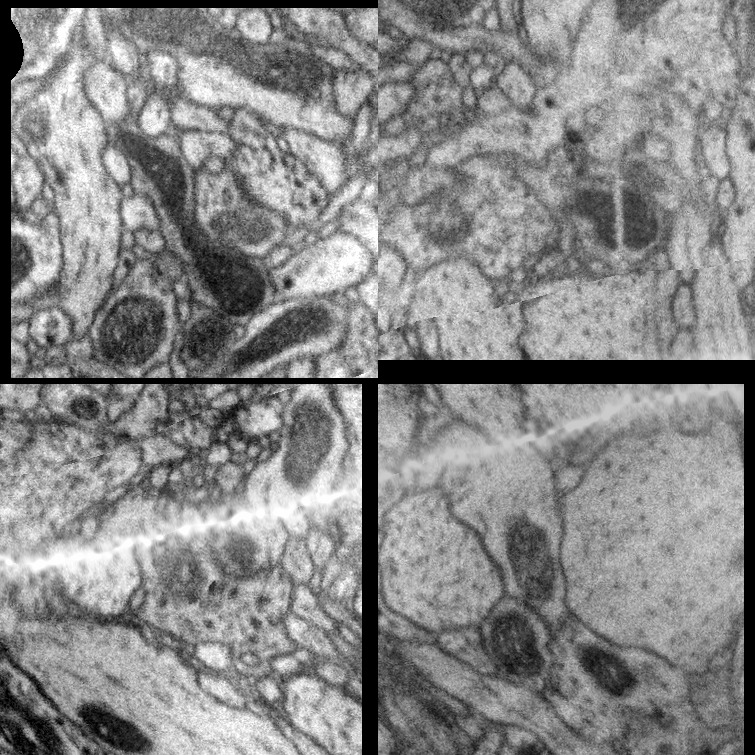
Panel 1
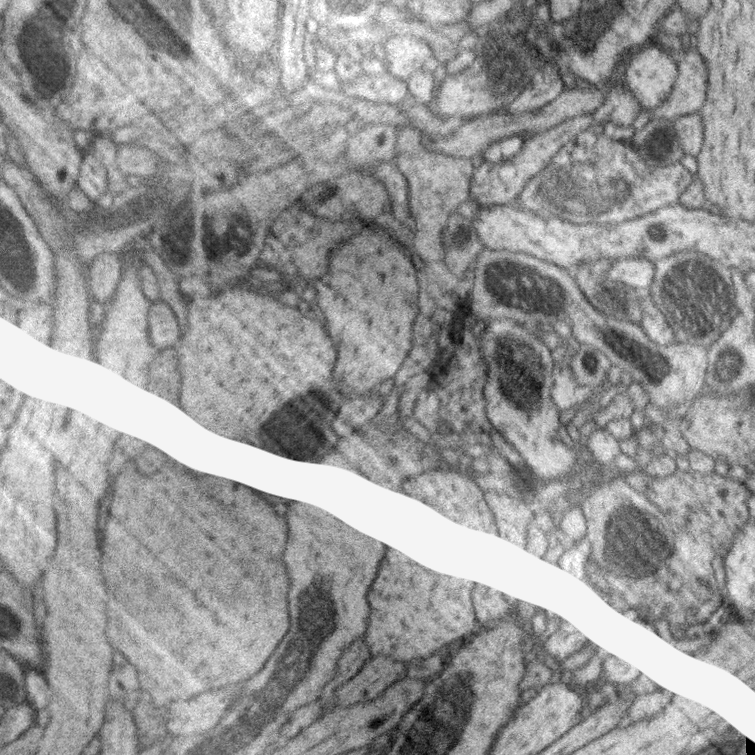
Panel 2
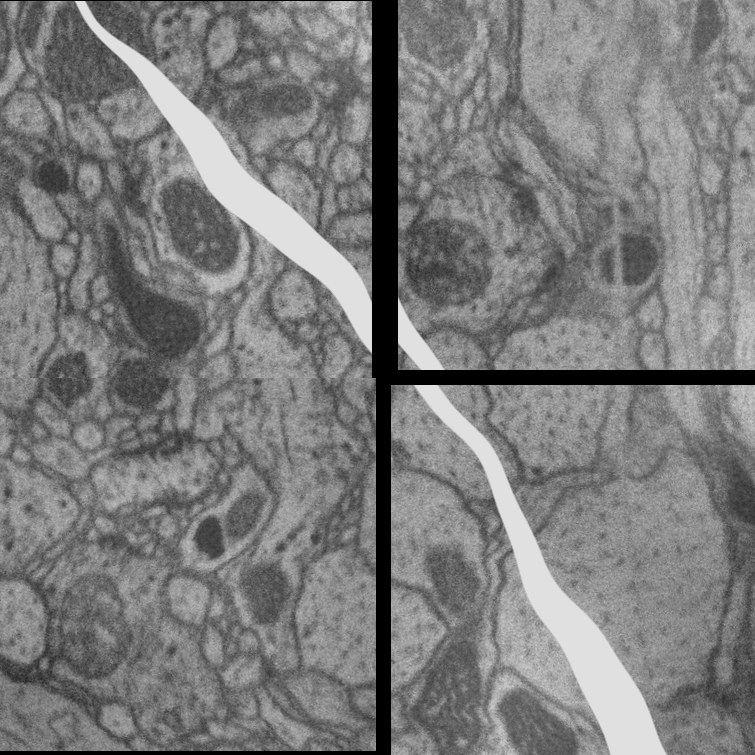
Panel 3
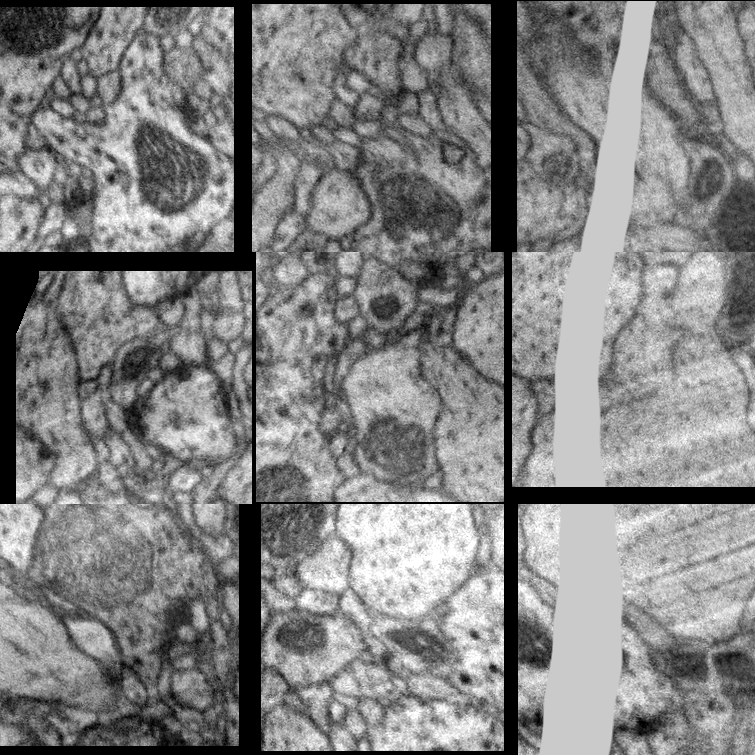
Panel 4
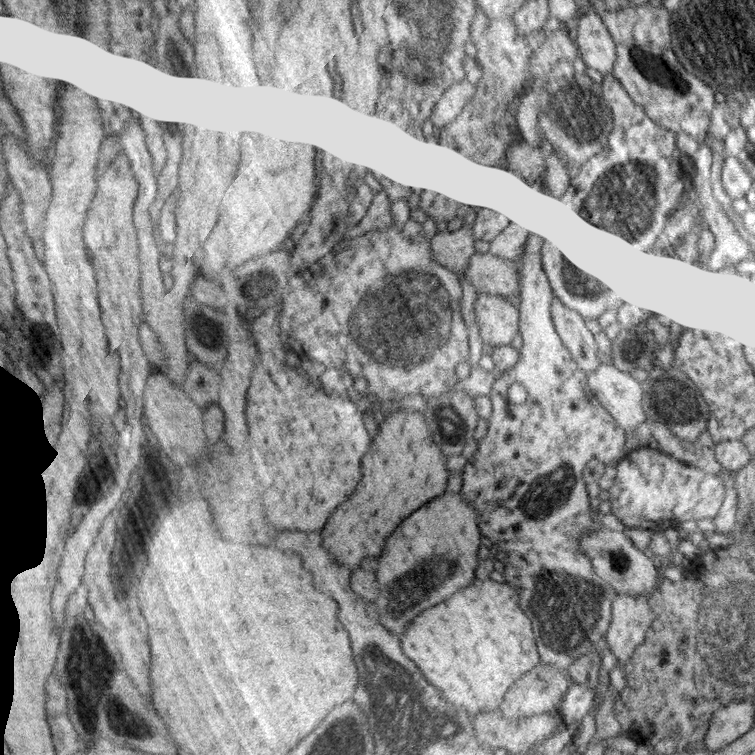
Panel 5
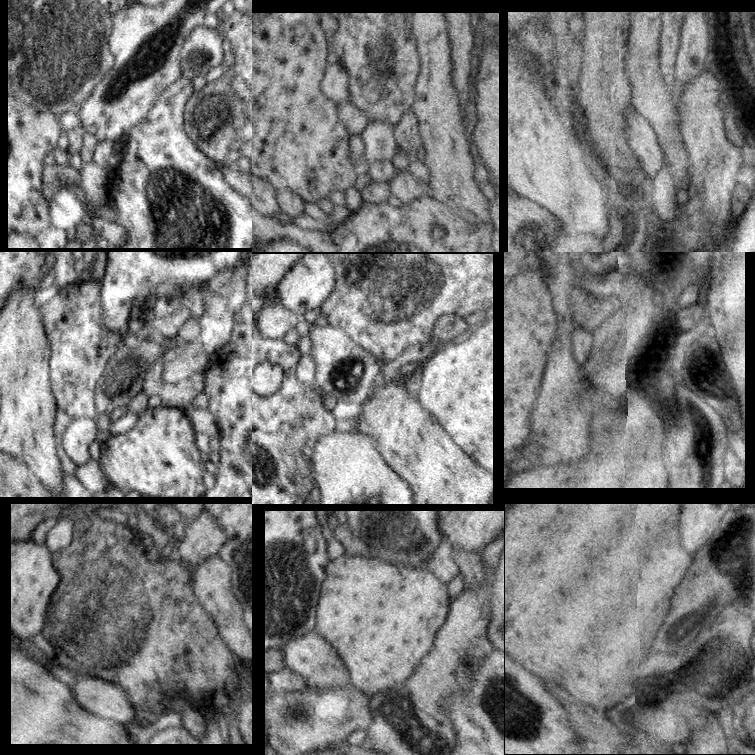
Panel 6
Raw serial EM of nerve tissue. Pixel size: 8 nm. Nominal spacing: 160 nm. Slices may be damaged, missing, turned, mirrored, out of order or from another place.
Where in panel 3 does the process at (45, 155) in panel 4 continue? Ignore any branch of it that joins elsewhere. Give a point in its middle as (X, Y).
(91, 179)

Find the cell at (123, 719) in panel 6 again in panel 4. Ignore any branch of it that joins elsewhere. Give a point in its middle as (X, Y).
(93, 637)

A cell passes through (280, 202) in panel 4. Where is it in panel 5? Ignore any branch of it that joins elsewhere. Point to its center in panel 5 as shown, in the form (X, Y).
(499, 277)

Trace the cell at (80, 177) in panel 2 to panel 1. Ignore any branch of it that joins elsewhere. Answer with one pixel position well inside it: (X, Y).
(716, 142)

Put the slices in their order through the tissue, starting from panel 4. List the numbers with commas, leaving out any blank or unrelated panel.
4, 6, 5, 3, 1, 2

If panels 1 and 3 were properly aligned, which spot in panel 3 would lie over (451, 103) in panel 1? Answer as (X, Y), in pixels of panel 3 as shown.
(452, 144)

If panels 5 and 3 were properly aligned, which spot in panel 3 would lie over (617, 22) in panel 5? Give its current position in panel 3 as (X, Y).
(196, 15)

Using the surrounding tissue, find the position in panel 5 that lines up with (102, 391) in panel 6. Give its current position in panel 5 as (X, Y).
(708, 419)

